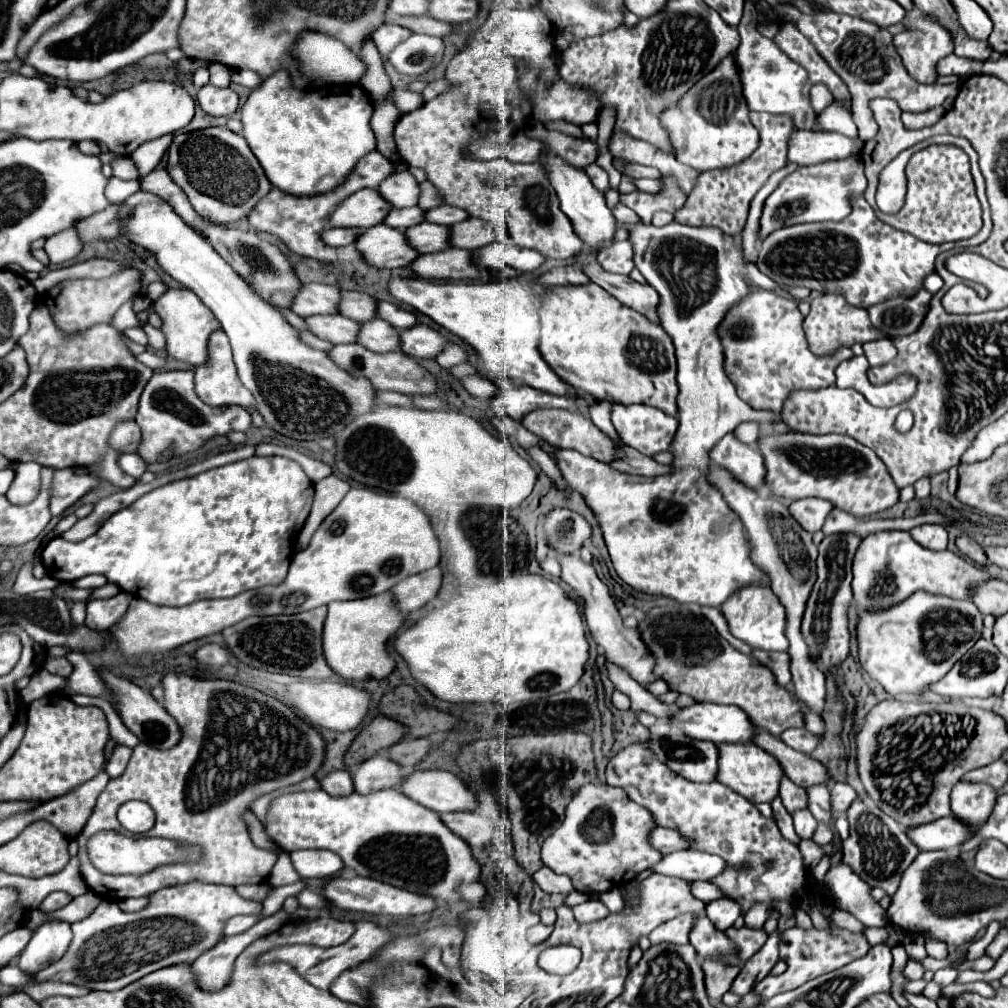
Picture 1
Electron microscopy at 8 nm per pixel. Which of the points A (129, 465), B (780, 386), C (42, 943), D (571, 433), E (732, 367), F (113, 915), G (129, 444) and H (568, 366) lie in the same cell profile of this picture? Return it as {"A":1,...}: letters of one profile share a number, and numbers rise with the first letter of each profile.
{"A":1,"B":2,"C":3,"D":4,"E":2,"F":5,"G":6,"H":7}

